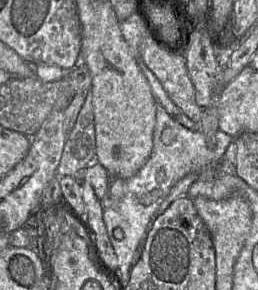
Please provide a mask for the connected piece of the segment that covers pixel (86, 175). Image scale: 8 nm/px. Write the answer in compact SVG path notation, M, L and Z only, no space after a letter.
M90 90L83 92L86 95L86 100L76 118L71 132L66 139L61 159L57 167L57 173L59 179L63 176L73 176L80 182L84 181L89 183L97 198L102 201L109 191L111 178L107 170L98 163L97 160L92 93Z

